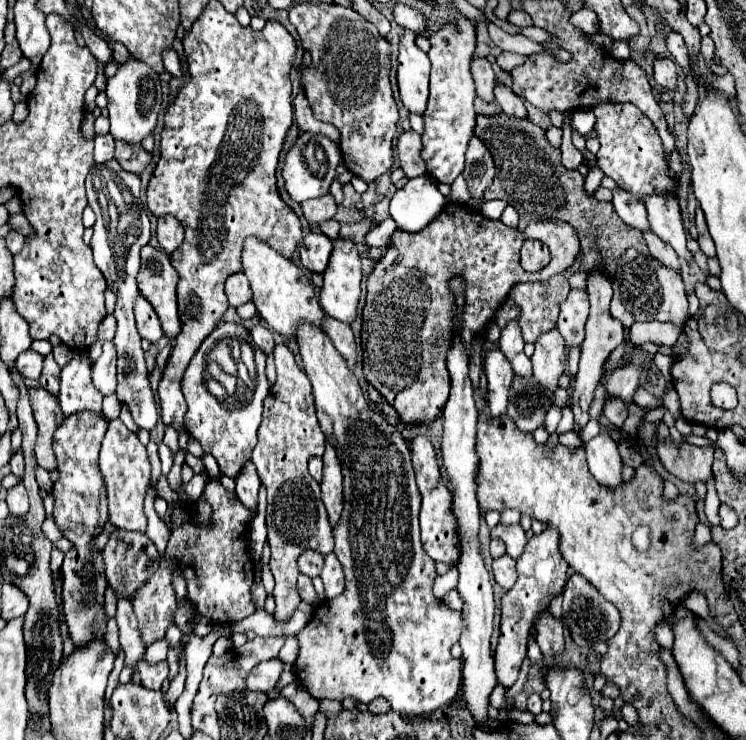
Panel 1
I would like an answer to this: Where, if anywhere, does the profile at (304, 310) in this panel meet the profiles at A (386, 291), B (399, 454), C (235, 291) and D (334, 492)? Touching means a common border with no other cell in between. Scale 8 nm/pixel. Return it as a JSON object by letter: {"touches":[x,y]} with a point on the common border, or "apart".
{"A":"apart","B":{"touches":[305,323]},"C":{"touches":[248,285]},"D":"apart"}

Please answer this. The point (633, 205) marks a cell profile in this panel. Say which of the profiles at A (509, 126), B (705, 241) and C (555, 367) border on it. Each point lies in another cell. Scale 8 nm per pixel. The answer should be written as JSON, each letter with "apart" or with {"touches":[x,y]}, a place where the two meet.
{"A":{"touches":[622,220]},"B":"apart","C":"apart"}

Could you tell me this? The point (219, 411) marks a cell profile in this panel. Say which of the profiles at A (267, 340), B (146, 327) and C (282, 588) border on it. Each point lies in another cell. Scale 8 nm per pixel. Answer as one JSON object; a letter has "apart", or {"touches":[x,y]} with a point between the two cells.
{"A":{"touches":[256,344]},"B":"apart","C":{"touches":[260,424]}}

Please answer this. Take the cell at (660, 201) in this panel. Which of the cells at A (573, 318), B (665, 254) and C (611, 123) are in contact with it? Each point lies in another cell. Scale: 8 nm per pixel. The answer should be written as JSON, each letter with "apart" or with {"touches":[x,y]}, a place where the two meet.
{"A":"apart","B":{"touches":[664,241]},"C":{"touches":[659,193]}}

